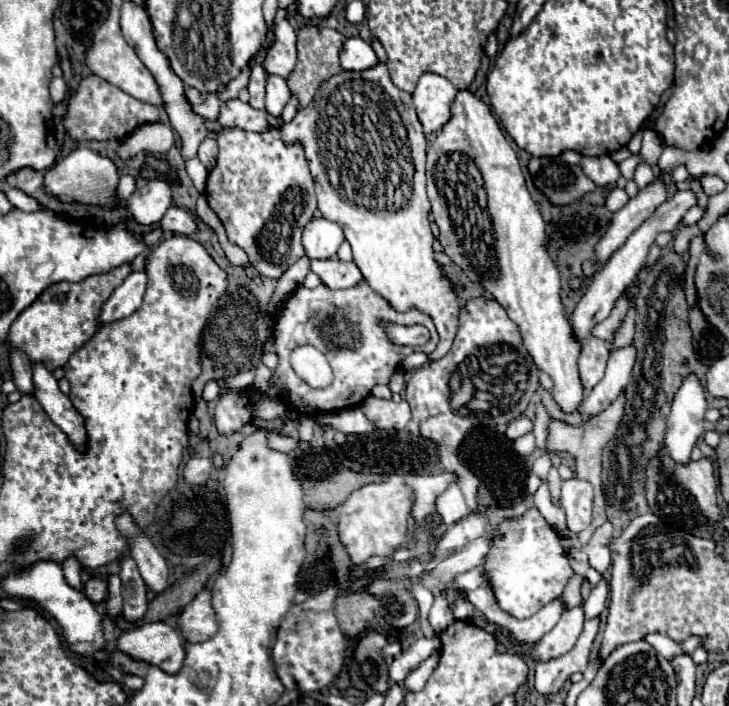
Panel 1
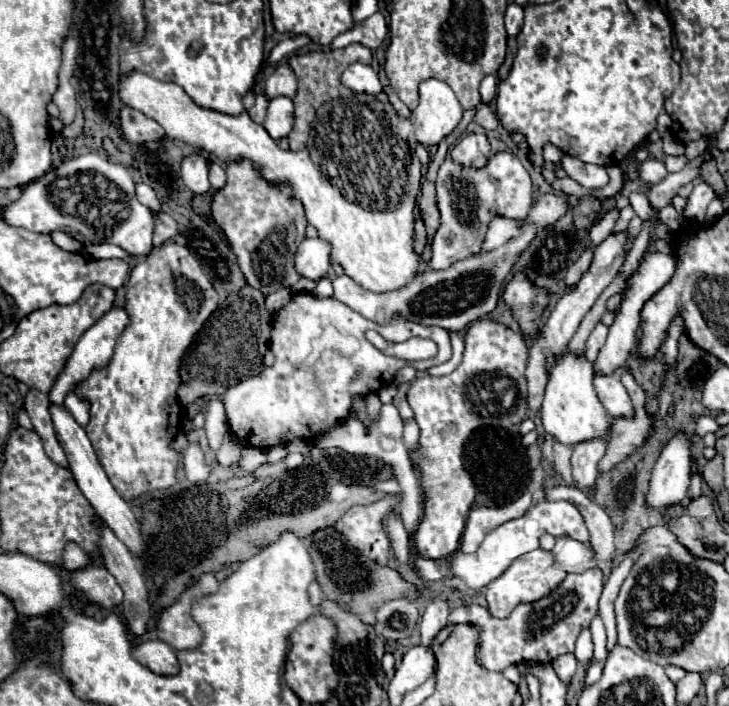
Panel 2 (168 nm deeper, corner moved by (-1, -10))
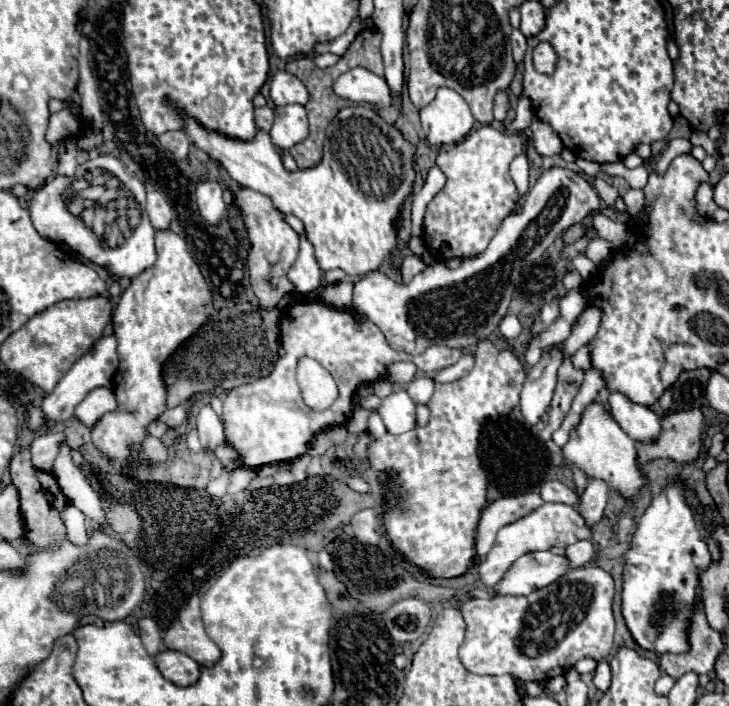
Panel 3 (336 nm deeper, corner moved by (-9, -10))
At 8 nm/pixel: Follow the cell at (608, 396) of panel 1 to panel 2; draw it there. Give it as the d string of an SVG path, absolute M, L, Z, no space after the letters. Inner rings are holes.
M584 440L574 446L572 474L578 488L592 488L598 478L598 462L606 452L606 440Z

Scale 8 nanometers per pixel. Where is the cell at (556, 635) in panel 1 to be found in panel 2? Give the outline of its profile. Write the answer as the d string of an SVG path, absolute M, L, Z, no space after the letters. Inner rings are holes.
M566 652L566 654L562 654L562 656L558 656L558 658L554 658L552 660L552 666L554 666L554 670L556 670L556 674L562 678L562 682L566 682L566 684L570 684L570 680L572 680L572 676L574 676L574 672L576 672L576 656L572 654L572 652Z

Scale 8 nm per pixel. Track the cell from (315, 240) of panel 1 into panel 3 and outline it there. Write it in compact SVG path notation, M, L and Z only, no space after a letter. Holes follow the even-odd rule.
M306 238L300 240L298 260L290 268L288 276L290 276L290 282L294 284L296 294L310 294L322 282L322 270L314 258L314 248Z

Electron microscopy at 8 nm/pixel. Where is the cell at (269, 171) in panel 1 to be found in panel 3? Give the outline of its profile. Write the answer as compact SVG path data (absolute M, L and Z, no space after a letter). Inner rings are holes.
M242 188L236 196L236 204L242 210L244 224L248 226L248 238L252 242L252 250L248 258L252 290L260 300L262 308L276 308L286 294L294 292L294 286L290 284L286 274L298 256L298 248L300 248L298 234L286 224L284 214L272 206L272 200L260 192Z

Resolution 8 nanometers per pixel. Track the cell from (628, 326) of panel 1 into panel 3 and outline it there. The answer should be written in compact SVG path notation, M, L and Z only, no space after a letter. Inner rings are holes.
M700 408L666 414L662 418L662 434L654 444L636 444L638 460L672 458L676 462L694 462L702 448L702 430L706 428Z

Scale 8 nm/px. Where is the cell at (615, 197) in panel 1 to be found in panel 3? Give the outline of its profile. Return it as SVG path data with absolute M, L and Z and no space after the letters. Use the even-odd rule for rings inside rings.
M594 238L594 240L590 240L588 246L586 246L586 256L588 256L596 266L608 262L608 260L612 258L612 254L614 254L612 244L606 242L606 240L602 240L602 238Z

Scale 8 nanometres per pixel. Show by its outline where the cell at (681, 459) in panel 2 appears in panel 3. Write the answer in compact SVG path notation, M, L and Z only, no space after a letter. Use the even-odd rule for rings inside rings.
M670 482L648 506L638 522L636 532L630 540L630 550L624 554L624 588L622 588L622 616L626 620L628 632L634 642L654 654L682 654L690 650L688 630L696 606L702 608L698 600L700 594L700 574L710 566L712 558L706 542L702 540L702 528L696 522L692 510L684 500L684 486L680 482Z

